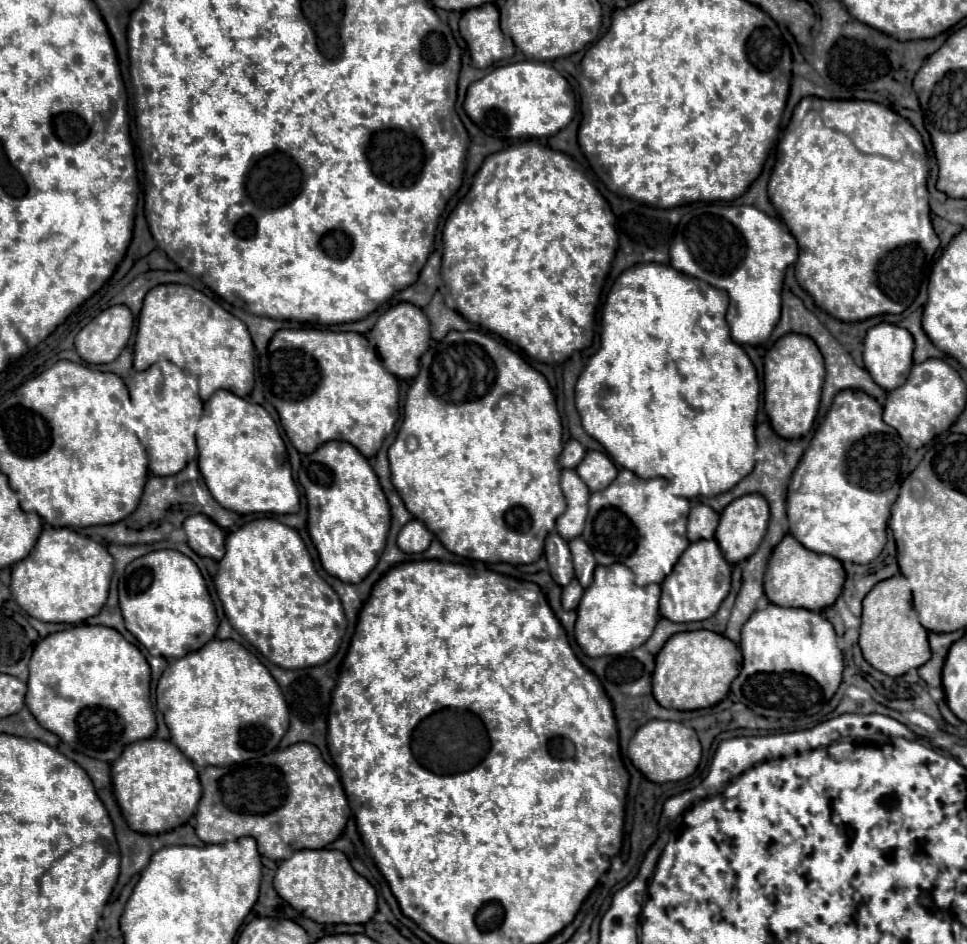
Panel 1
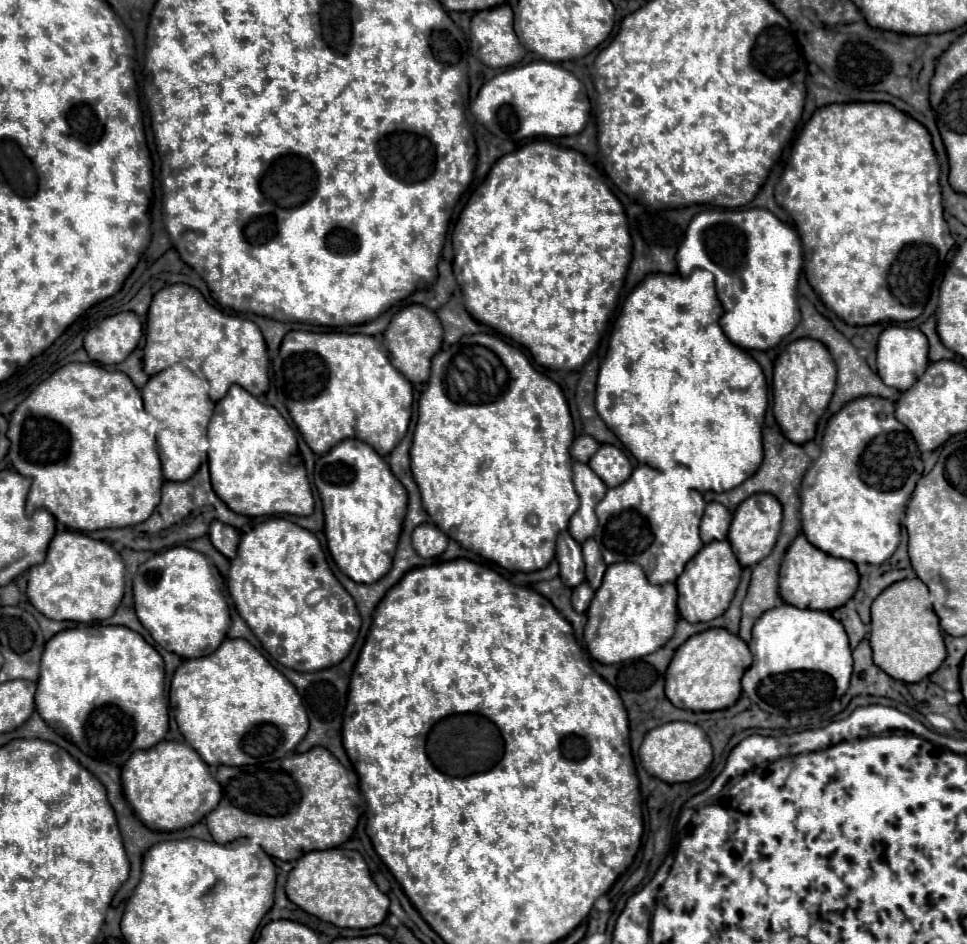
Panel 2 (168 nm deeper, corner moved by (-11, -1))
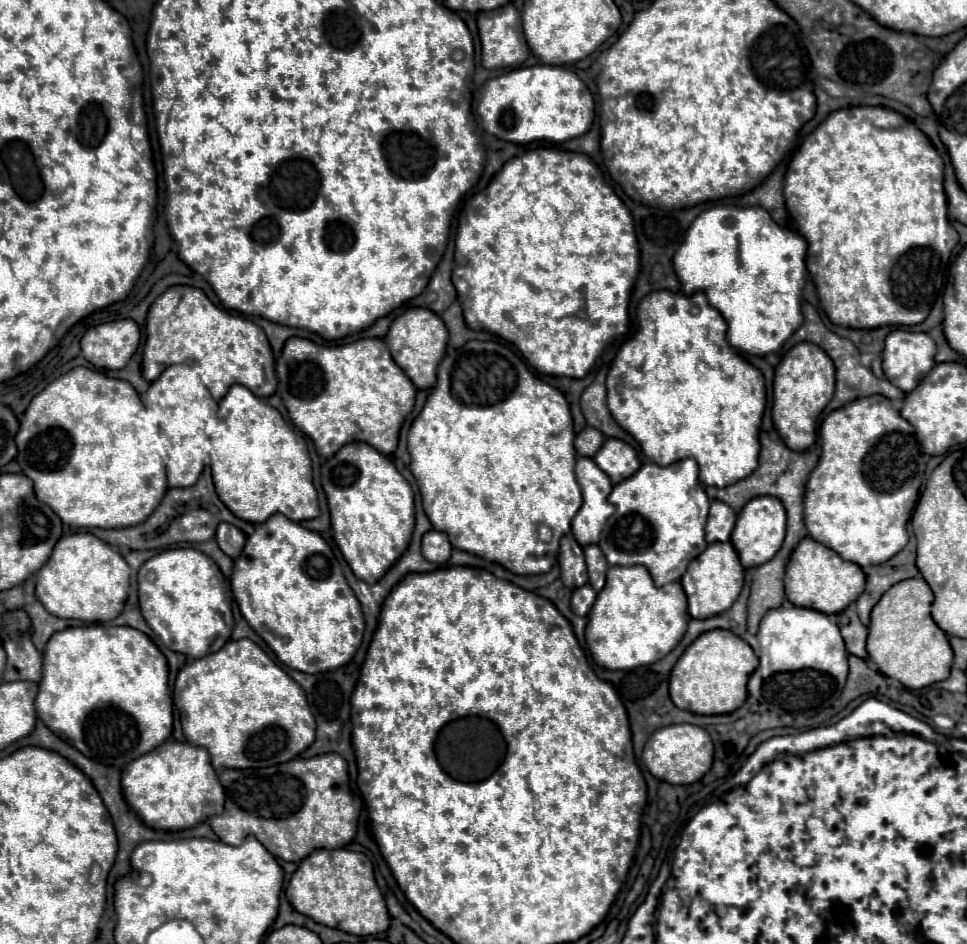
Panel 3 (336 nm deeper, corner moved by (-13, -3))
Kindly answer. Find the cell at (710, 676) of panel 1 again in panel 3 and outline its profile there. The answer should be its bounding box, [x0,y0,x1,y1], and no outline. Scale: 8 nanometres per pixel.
[670,630,758,714]

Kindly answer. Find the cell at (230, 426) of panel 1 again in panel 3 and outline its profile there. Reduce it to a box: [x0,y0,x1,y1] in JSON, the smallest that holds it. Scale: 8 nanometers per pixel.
[212,384,320,522]

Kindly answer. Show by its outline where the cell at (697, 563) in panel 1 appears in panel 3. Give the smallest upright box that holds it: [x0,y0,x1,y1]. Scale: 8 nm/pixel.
[682,542,744,620]

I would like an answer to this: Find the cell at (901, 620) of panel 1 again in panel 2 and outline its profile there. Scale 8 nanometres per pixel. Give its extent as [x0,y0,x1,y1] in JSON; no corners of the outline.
[870,578,946,682]

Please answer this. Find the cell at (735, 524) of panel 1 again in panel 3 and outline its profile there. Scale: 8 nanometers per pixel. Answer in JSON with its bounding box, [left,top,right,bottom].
[732,496,786,568]

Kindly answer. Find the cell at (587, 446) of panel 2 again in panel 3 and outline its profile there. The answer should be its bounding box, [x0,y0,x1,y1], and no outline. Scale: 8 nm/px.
[574,428,604,458]

